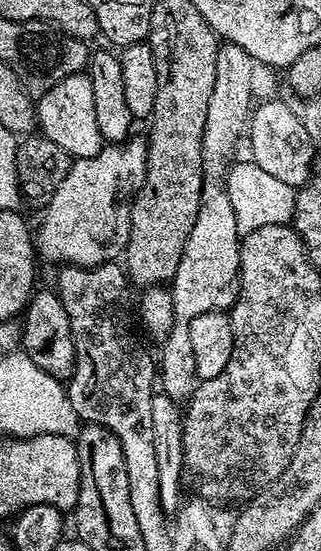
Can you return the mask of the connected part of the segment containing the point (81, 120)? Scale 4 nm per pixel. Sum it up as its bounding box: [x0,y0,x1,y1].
[37,73,105,160]

